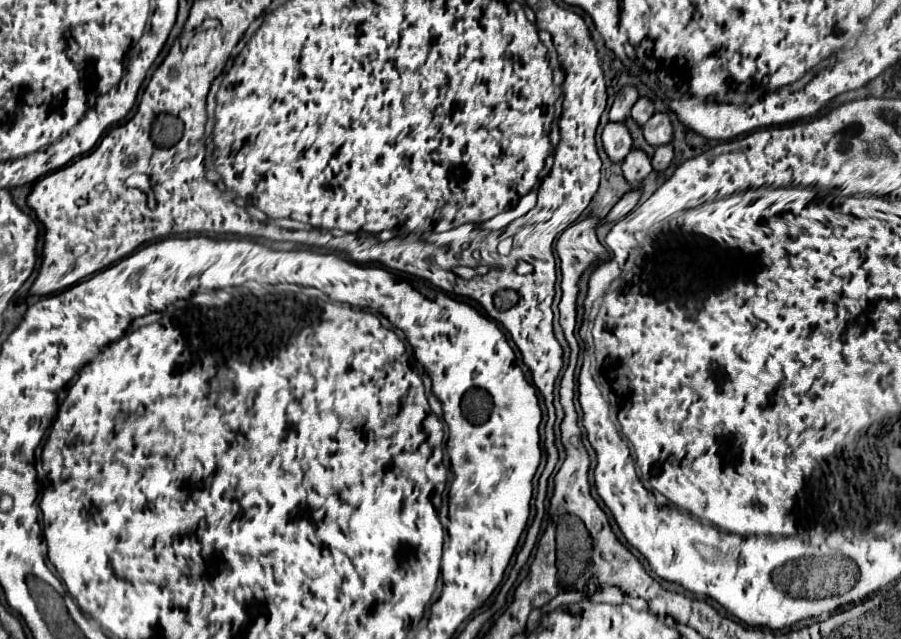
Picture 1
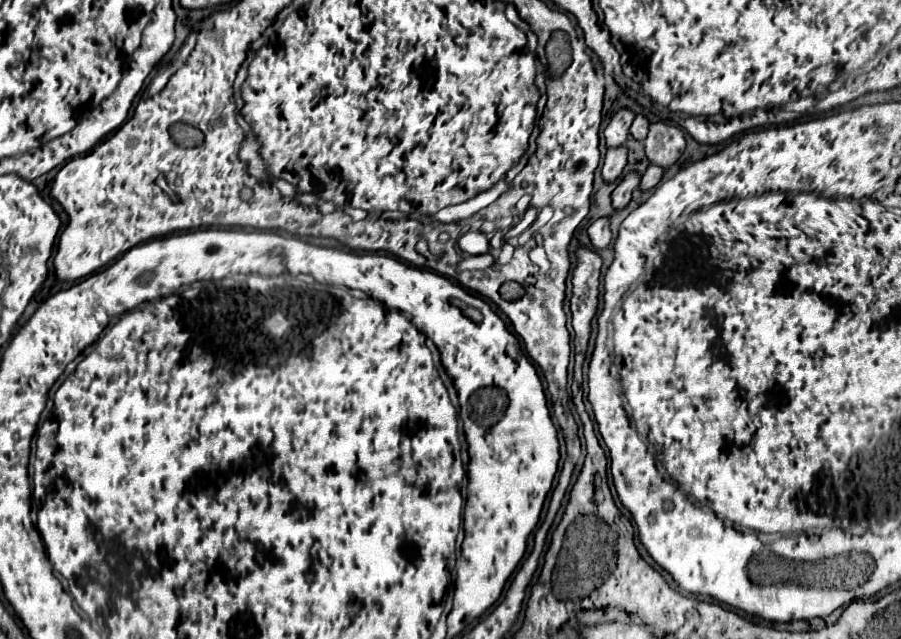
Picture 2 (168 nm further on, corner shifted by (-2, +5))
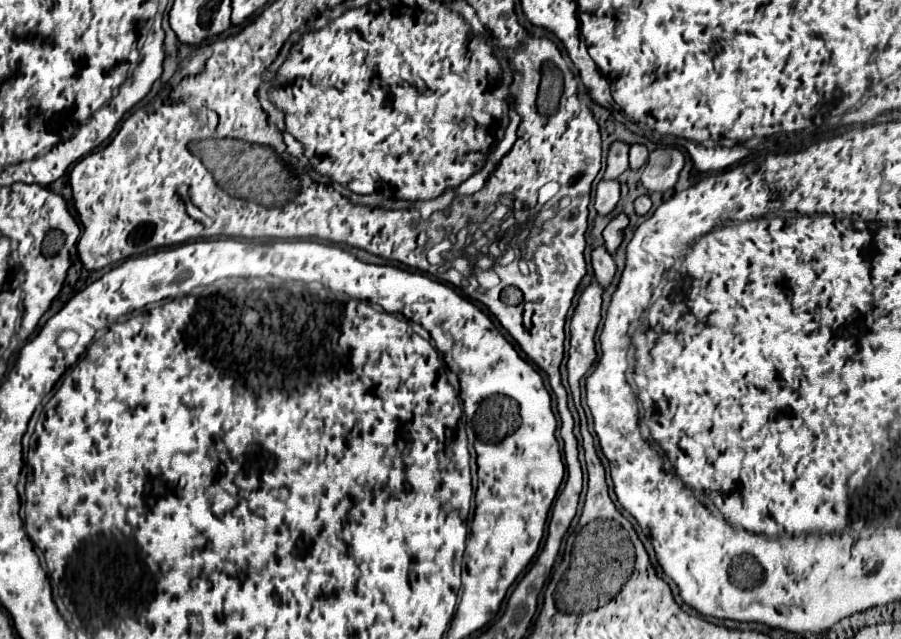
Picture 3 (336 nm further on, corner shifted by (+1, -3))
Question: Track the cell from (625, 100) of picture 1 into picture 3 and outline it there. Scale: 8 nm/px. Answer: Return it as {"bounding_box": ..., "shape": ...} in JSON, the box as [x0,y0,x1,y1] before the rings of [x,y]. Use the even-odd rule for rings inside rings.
{"bounding_box":[604,141,628,179],"shape":[[[620,141],[612,143],[604,179],[618,179],[626,169],[628,169],[628,145],[620,143]]]}

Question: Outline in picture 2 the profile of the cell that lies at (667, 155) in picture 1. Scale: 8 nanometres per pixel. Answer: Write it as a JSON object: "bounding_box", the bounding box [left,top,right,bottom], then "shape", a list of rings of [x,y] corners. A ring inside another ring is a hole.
{"bounding_box":[641,165,663,189],"shape":[[[649,165],[647,167],[647,171],[643,173],[643,179],[641,179],[641,189],[651,189],[651,187],[655,187],[659,181],[661,181],[661,177],[663,177],[663,167],[655,167],[655,165]]]}

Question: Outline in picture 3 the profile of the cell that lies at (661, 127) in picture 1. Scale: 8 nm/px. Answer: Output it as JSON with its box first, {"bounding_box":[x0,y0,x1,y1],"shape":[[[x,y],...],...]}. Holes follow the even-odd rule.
{"bounding_box":[642,147,684,191],"shape":[[[660,147],[650,153],[642,171],[642,183],[648,191],[670,191],[678,181],[678,173],[684,167],[684,155],[676,147]]]}

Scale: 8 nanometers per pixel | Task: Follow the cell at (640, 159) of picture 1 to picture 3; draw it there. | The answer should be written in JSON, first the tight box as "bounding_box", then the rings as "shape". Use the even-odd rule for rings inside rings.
{"bounding_box":[604,213,628,255],"shape":[[[624,213],[616,215],[610,225],[604,229],[604,241],[606,241],[606,251],[610,251],[610,255],[616,255],[620,243],[622,243],[622,237],[624,237],[624,229],[628,227],[628,217]]]}

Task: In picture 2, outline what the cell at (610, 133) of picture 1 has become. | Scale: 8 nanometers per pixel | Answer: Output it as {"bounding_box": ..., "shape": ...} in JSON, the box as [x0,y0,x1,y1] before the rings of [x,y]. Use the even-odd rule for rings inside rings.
{"bounding_box":[603,147,627,181],"shape":[[[607,147],[605,151],[605,163],[603,163],[603,179],[615,181],[623,173],[623,167],[627,163],[627,147]]]}

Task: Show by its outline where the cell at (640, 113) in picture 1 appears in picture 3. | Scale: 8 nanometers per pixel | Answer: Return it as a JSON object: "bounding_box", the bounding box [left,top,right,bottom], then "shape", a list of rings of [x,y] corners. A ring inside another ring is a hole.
{"bounding_box":[630,145,648,169],"shape":[[[644,145],[630,147],[630,169],[640,169],[648,161],[648,151]]]}

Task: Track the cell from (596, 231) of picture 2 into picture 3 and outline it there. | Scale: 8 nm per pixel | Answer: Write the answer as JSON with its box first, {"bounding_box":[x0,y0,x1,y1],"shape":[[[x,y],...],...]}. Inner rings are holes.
{"bounding_box":[592,247,616,289],"shape":[[[596,247],[592,251],[592,267],[594,267],[594,279],[600,285],[600,289],[608,289],[616,273],[616,263],[612,255],[606,251],[606,247]]]}

